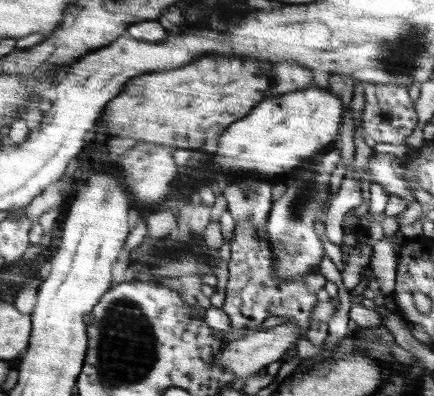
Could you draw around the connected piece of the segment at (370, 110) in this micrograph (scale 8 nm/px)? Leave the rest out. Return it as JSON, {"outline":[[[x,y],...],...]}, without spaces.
{"outline":[[[365,83],[365,105],[362,113],[363,136],[373,138],[375,142],[389,144],[405,143],[418,124],[418,115],[415,103],[408,93],[409,87],[405,84],[371,84]]]}

